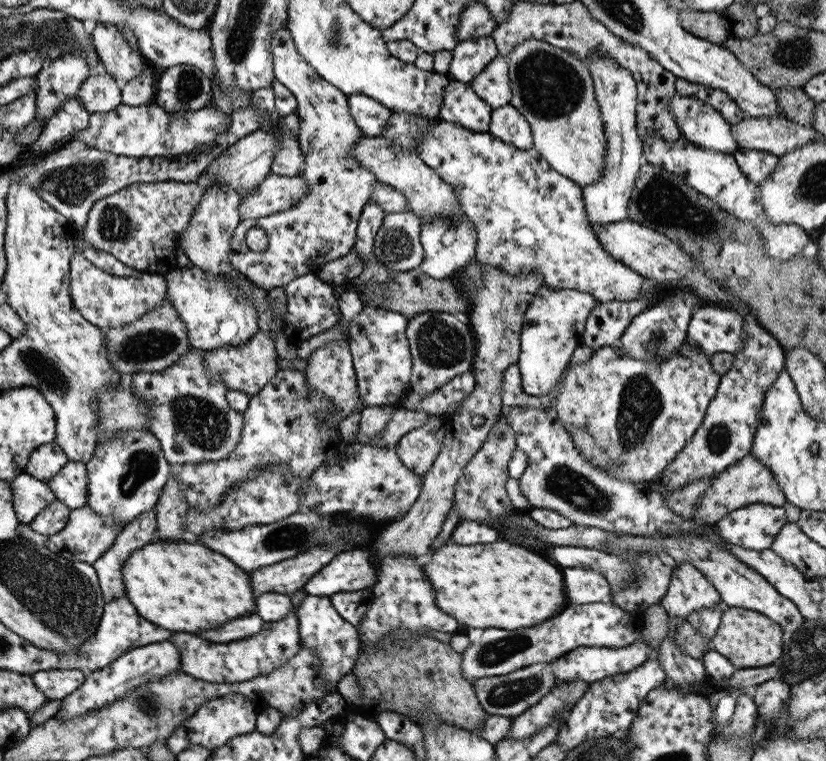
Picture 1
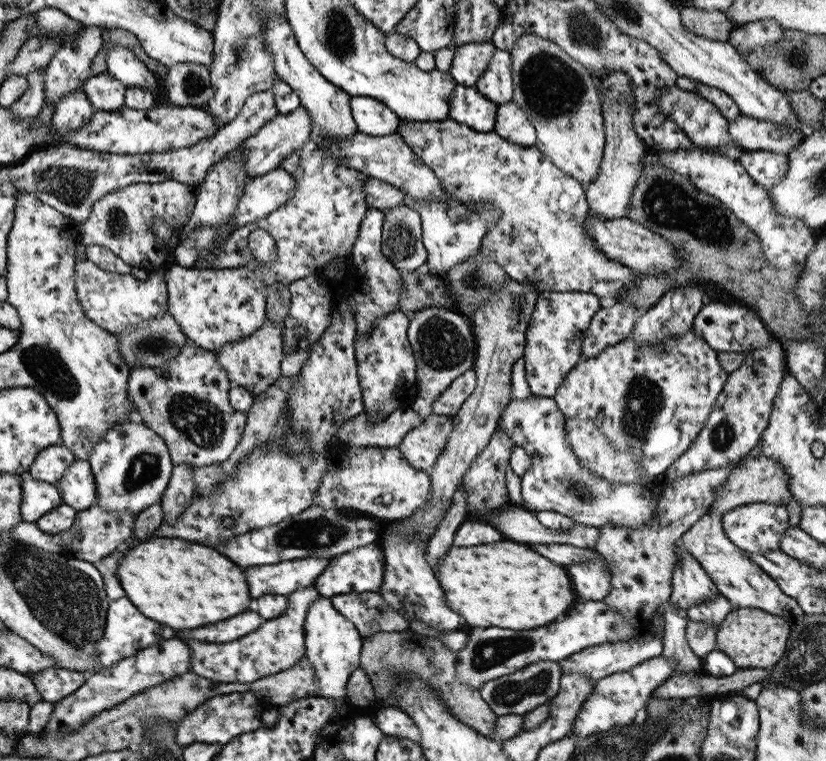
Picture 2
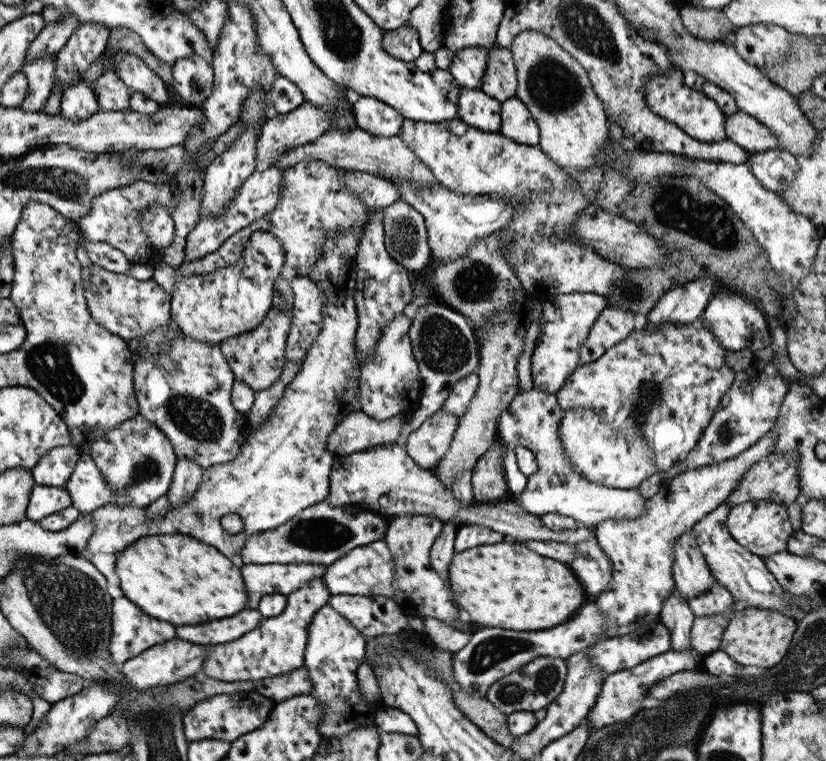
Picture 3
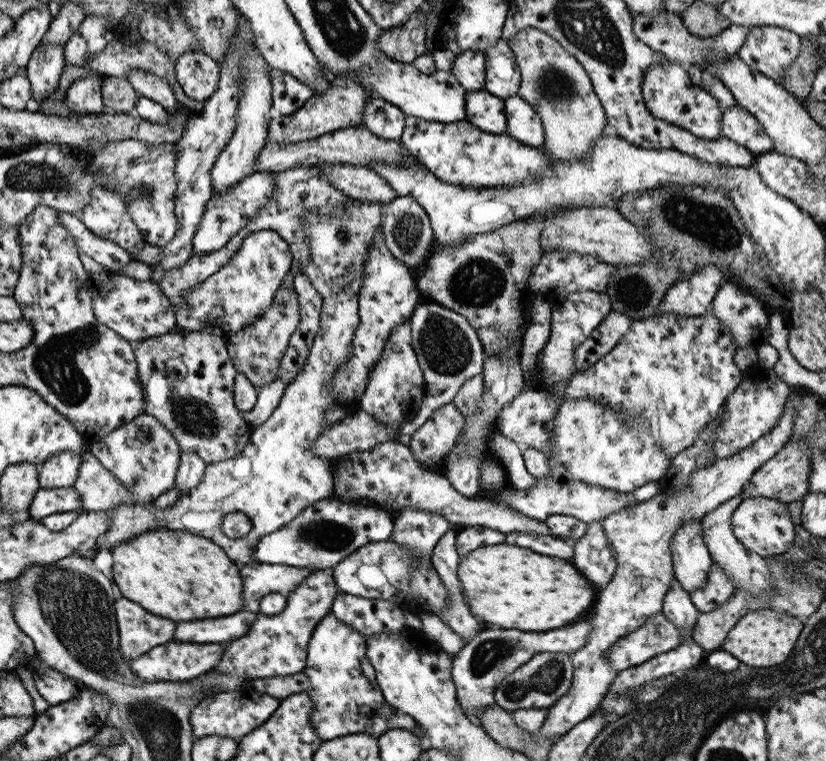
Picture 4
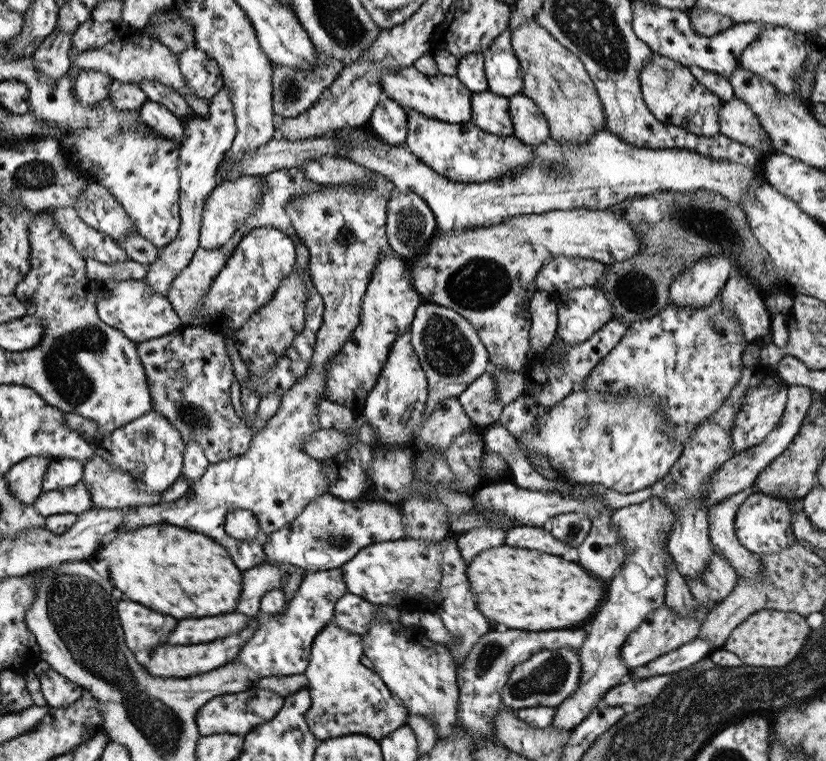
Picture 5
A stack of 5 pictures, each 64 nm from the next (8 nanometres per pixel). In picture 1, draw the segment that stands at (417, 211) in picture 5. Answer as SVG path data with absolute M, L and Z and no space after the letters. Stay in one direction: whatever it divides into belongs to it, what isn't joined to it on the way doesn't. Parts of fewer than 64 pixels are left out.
M408 207L403 211L385 213L373 242L373 253L391 274L409 271L421 265L424 256L420 244L421 226L419 217Z

